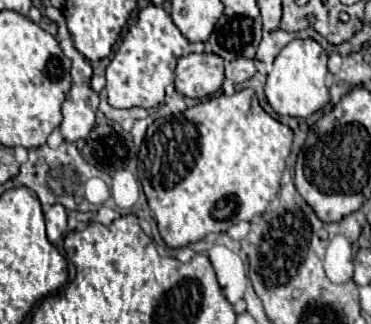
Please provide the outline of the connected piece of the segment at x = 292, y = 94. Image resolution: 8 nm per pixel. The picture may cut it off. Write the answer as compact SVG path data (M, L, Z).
M293 39L273 61L273 69L267 75L265 95L271 109L279 115L309 117L329 101L325 85L327 77L327 53L315 39Z

